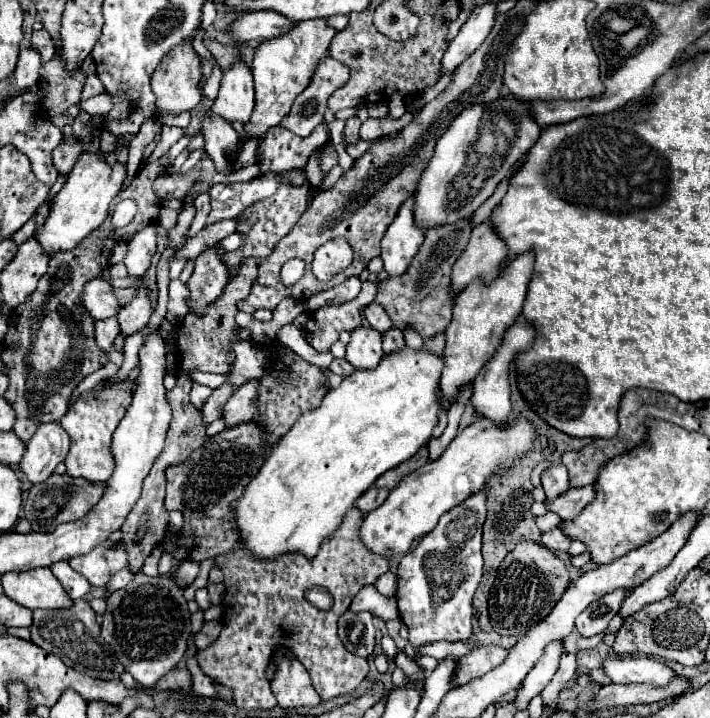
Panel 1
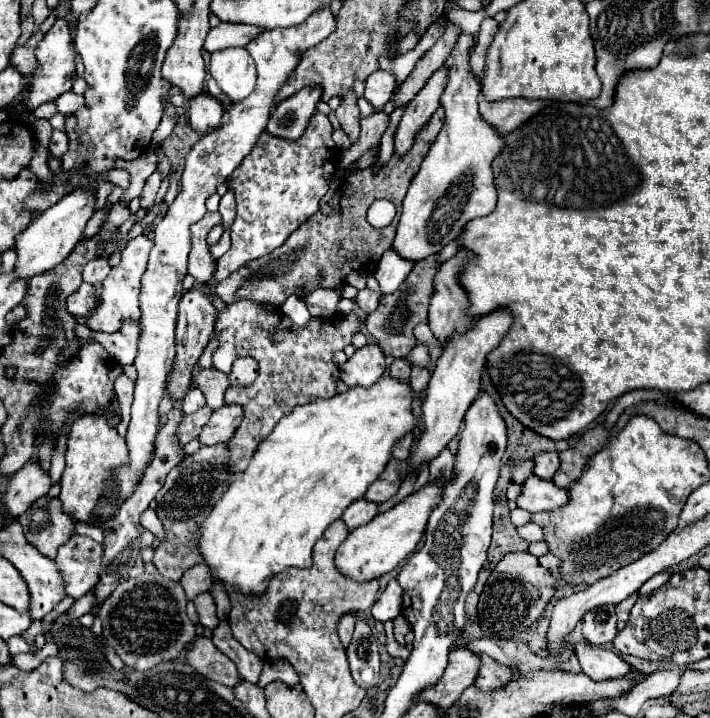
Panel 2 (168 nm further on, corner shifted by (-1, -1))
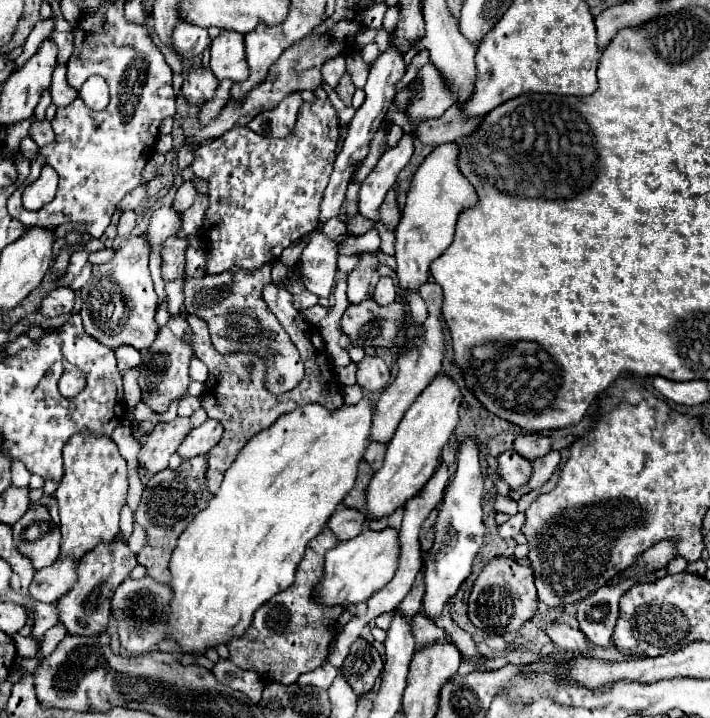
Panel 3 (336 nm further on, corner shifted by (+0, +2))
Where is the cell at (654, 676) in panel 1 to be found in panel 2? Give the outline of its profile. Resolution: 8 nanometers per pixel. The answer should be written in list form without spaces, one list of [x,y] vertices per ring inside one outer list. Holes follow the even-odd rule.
[[[588,642],[576,644],[576,656],[580,660],[582,672],[596,682],[616,680],[632,672],[632,666],[624,662],[616,652],[600,650],[598,646],[592,646]]]

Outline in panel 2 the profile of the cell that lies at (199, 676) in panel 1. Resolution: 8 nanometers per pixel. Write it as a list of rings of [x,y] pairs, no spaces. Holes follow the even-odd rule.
[[[196,636],[190,650],[186,652],[186,662],[204,678],[228,688],[232,688],[240,680],[234,662],[226,654],[222,654],[206,636]]]

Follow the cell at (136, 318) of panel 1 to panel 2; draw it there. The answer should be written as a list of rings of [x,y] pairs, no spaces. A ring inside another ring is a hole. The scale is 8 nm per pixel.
[[[126,320],[120,330],[112,334],[96,334],[96,340],[110,352],[110,356],[120,362],[122,366],[132,364],[136,356],[136,344],[138,344],[138,324],[136,320]]]

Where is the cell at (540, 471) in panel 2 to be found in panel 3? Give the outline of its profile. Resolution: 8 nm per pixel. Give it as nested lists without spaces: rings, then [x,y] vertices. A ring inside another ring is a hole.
[[[533,433],[533,435],[519,435],[515,441],[513,441],[513,449],[523,455],[525,459],[533,461],[537,457],[543,457],[545,453],[551,451],[551,439],[547,435],[539,435],[539,433]]]

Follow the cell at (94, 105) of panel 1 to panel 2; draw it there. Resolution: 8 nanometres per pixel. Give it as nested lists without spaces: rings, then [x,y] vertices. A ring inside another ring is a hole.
[[[70,90],[70,92],[64,92],[64,94],[56,100],[56,108],[58,108],[60,114],[70,116],[70,114],[74,114],[76,110],[84,108],[84,96],[74,94],[72,90]]]

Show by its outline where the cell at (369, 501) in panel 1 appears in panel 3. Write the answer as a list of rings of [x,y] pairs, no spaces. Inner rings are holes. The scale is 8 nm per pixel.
[[[339,507],[337,513],[329,517],[327,527],[333,531],[337,541],[349,541],[349,537],[357,537],[357,533],[363,531],[363,513]]]

